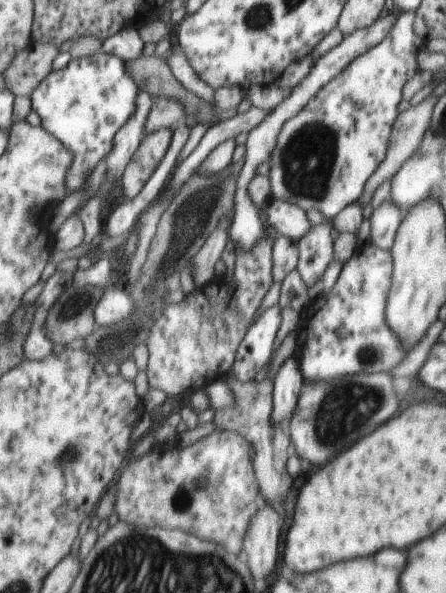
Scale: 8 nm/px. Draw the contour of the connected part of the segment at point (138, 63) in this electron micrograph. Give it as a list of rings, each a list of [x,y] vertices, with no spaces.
[[[165,55],[145,56],[126,61],[127,71],[140,90],[151,95],[166,98],[179,98],[186,107],[186,115],[195,113],[197,123],[211,123],[215,117],[213,105],[201,99],[195,92],[189,91],[173,73]]]

